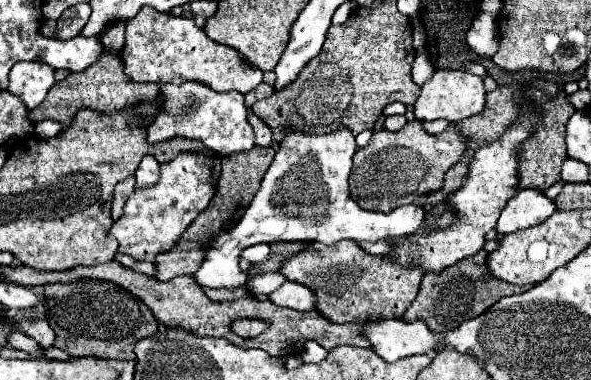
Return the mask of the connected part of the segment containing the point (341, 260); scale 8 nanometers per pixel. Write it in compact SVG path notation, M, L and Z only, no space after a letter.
M340 241L334 245L310 243L304 251L290 257L280 273L294 283L306 283L316 295L316 309L332 323L380 321L386 317L402 317L416 299L422 267L404 267L386 255L370 255L358 243Z

